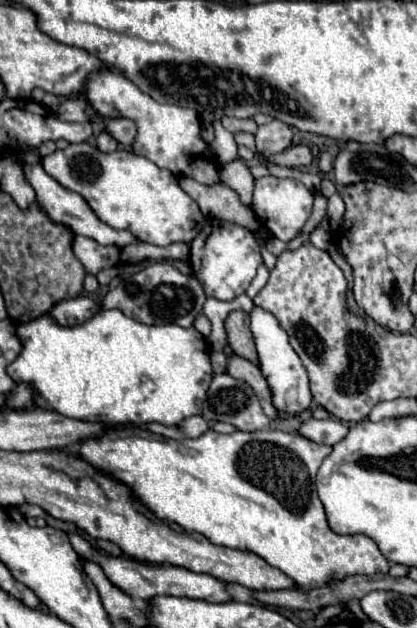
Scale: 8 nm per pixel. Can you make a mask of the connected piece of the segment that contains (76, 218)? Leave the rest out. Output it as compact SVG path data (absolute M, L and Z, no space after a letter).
M25 165L25 177L27 181L31 183L31 187L35 189L37 193L37 203L39 207L55 221L55 223L63 223L67 225L69 229L73 229L73 233L77 235L85 235L85 237L91 237L95 239L99 245L115 245L115 247L125 247L125 245L131 245L131 243L137 243L139 239L135 235L131 235L129 231L117 231L113 227L109 227L107 223L103 223L95 213L93 209L89 207L89 203L79 195L79 193L73 193L73 191L67 191L65 187L61 187L53 177L49 177L41 165Z

